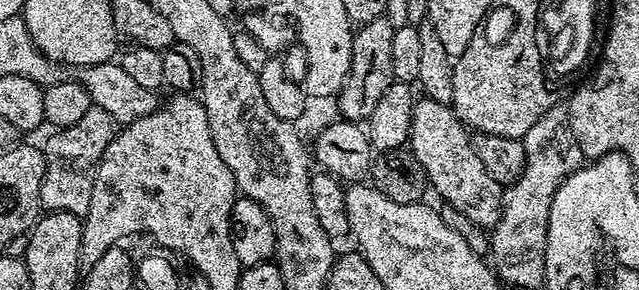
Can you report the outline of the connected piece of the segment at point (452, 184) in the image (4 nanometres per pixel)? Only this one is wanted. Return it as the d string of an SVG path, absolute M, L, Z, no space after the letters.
M427 96L415 100L408 148L410 152L416 155L416 159L420 159L420 163L426 172L429 188L433 192L435 189L442 196L440 198L443 202L451 204L452 207L456 207L464 215L468 215L473 224L492 227L502 217L502 194L504 189L503 186L496 183L496 179L492 179L492 175L488 175L488 171L484 171L484 163L480 163L476 151L472 151L470 139L471 134L463 125L462 120L454 114L450 105L445 105Z

